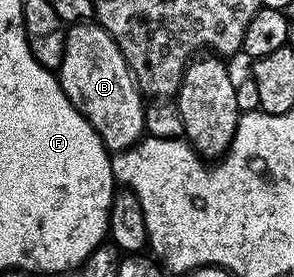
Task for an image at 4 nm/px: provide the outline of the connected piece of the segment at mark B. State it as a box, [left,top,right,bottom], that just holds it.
[59,23,146,149]

